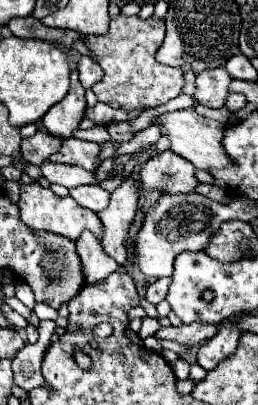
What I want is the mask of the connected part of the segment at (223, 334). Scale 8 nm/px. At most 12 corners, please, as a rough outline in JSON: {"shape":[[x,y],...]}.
{"shape":[[225,322],[199,348],[197,362],[215,370],[235,352],[239,332]]}

